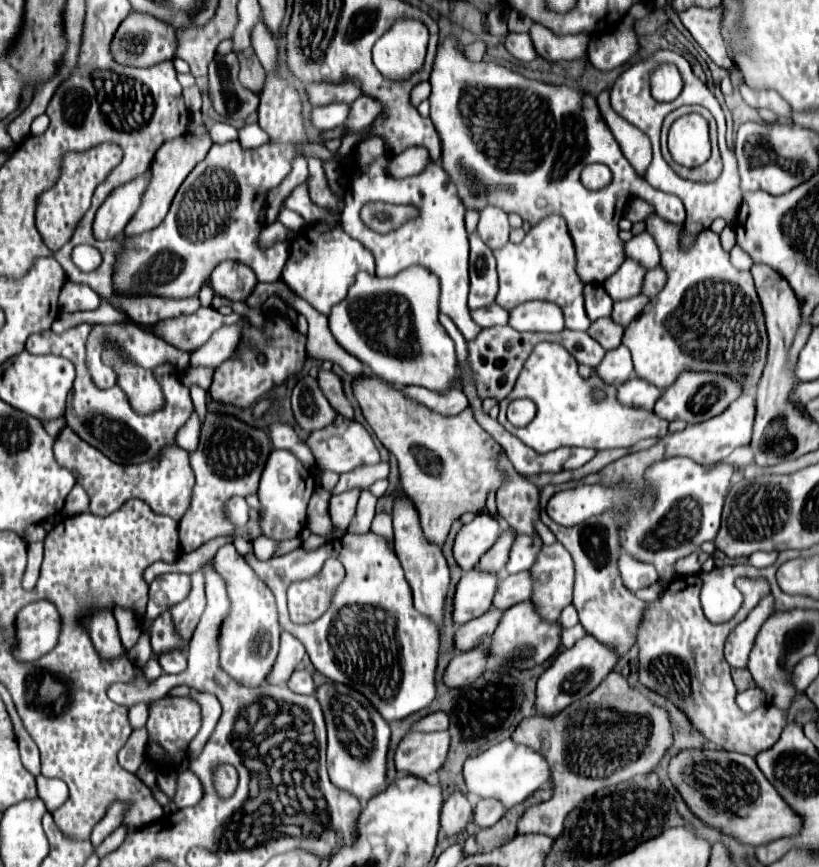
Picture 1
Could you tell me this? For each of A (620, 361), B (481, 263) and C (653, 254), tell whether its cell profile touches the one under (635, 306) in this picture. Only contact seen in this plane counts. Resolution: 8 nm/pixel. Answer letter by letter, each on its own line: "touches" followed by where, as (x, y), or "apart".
A: apart
B: apart
C: apart

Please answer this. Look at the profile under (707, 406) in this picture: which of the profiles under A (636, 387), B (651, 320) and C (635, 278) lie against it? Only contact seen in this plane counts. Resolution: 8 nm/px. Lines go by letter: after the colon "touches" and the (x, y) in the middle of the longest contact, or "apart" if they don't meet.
A: touches (658, 399)
B: touches (706, 372)
C: apart

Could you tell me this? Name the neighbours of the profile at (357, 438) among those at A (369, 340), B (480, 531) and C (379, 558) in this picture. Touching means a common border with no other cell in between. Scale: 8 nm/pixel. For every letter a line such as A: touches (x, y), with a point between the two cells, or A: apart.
A: apart
B: apart
C: apart

